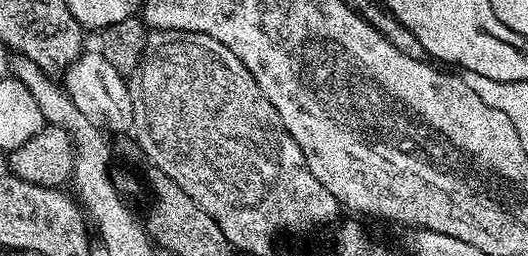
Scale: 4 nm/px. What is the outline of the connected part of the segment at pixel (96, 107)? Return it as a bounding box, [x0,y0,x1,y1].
[62,50,134,133]

